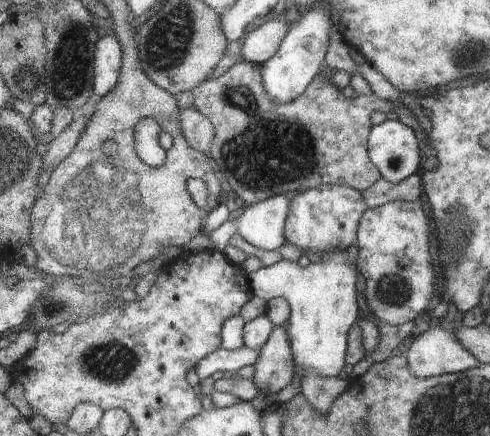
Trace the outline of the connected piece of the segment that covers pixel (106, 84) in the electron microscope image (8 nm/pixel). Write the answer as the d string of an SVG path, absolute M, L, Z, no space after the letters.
M103 36L95 43L93 51L94 99L104 97L116 87L122 67L122 49L116 37Z

